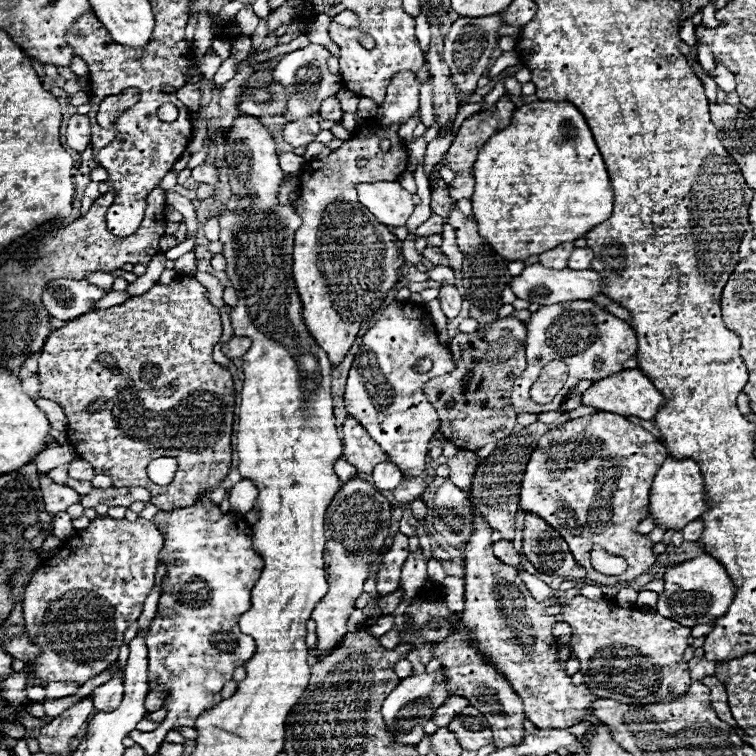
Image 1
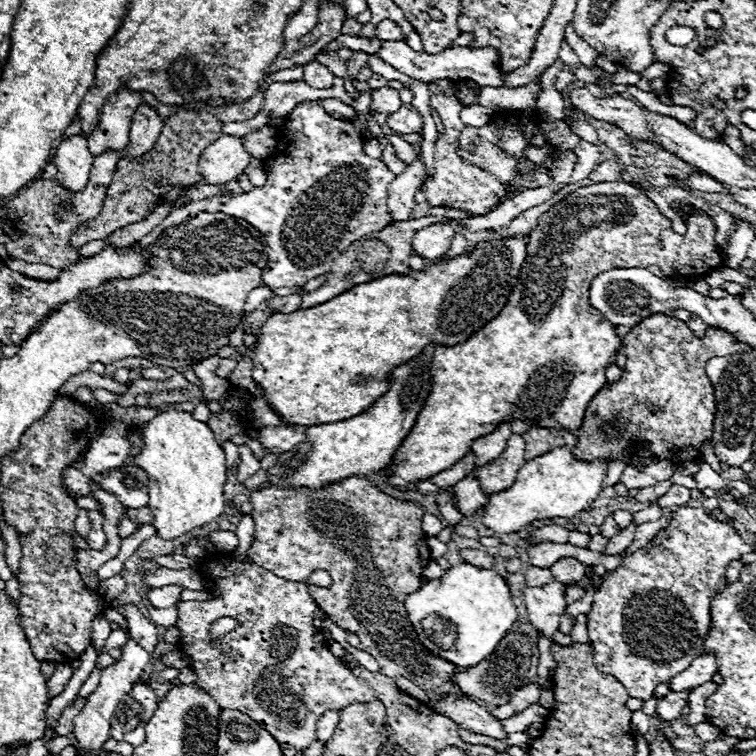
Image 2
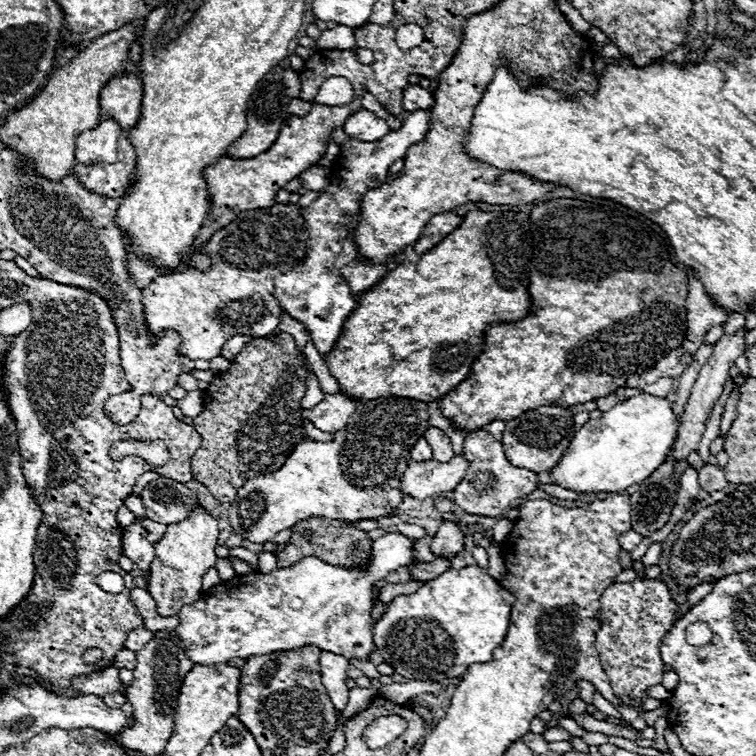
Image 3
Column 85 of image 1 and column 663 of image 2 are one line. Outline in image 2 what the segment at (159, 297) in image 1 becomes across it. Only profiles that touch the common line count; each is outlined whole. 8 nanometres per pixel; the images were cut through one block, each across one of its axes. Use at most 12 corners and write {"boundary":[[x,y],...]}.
{"boundary":[[654,314],[588,404],[578,458],[646,446],[690,462],[712,436],[706,362],[752,350]]}

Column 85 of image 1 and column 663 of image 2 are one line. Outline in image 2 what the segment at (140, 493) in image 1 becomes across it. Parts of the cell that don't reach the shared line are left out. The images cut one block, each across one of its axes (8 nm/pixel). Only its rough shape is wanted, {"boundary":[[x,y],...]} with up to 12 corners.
{"boundary":[[674,484],[656,502],[662,508],[682,506],[690,500],[690,490]]}

